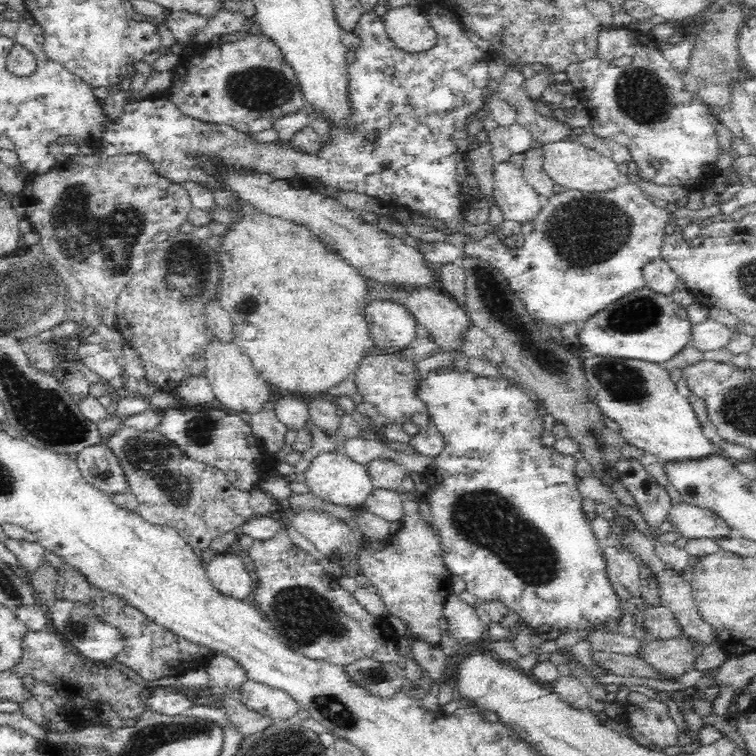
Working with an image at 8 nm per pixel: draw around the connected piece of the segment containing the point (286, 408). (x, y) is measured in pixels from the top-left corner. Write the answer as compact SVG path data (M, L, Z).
M286 392L286 394L280 394L275 402L278 420L288 427L288 431L297 432L306 427L309 412L304 397Z

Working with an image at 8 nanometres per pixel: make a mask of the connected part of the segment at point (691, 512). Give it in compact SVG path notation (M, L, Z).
M678 500L668 508L666 520L680 536L688 538L726 538L735 534L723 518L708 508Z

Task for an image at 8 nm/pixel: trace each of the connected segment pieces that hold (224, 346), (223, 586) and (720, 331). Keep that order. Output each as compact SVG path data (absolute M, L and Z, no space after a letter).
M210 336L210 342L206 344L205 359L207 364L205 375L210 381L216 400L215 403L221 408L232 412L241 413L245 411L248 414L254 414L254 412L262 410L264 404L270 400L270 385L265 382L256 368L253 367L250 357L243 352L243 349L234 340L222 340L217 336Z
M216 554L208 566L206 566L207 579L221 595L232 597L238 600L251 600L254 589L250 572L244 569L240 559L231 554Z
M709 318L701 323L693 323L690 344L703 352L718 350L727 346L735 332L716 318Z

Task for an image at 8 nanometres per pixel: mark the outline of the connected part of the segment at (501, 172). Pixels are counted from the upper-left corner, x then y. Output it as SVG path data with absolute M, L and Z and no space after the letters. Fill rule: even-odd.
M510 161L494 167L494 198L504 214L504 221L534 221L544 200L523 178L523 170Z

